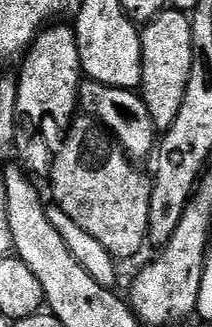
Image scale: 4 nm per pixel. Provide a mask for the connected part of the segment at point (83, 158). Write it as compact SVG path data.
M91 117L73 118L68 136L58 147L50 163L50 180L55 206L86 229L98 245L105 247L113 259L132 259L148 243L150 217L150 179L139 171L111 135Z

